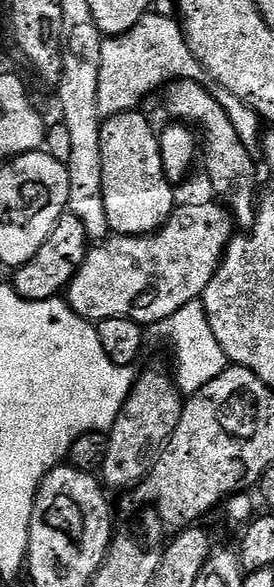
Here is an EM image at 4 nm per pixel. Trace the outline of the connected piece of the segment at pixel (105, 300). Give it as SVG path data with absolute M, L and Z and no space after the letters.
M215 203L176 206L174 213L167 218L167 224L153 235L120 235L92 246L81 269L77 269L73 281L67 286L65 298L69 306L81 318L96 325L109 317L125 317L134 323L158 325L177 313L181 305L189 305L189 301L200 298L209 281L213 281L223 262L223 254L227 252L227 246L233 238L231 211L226 206Z

